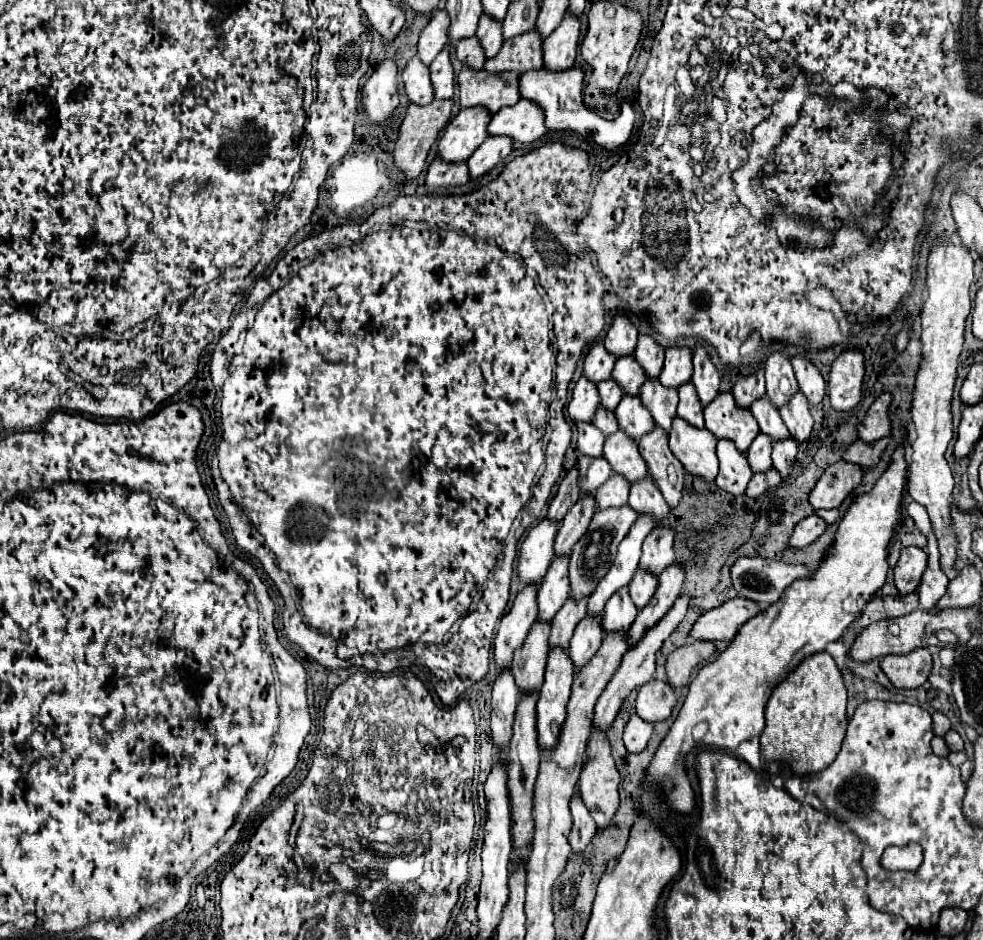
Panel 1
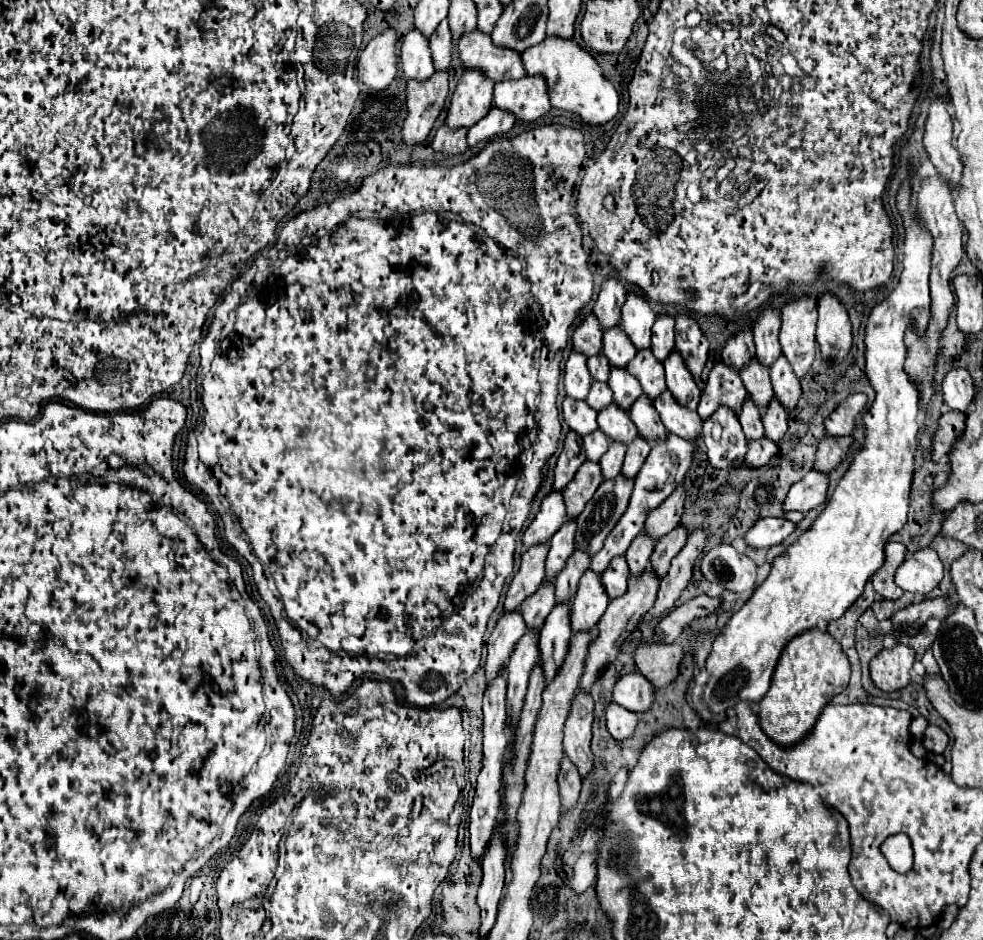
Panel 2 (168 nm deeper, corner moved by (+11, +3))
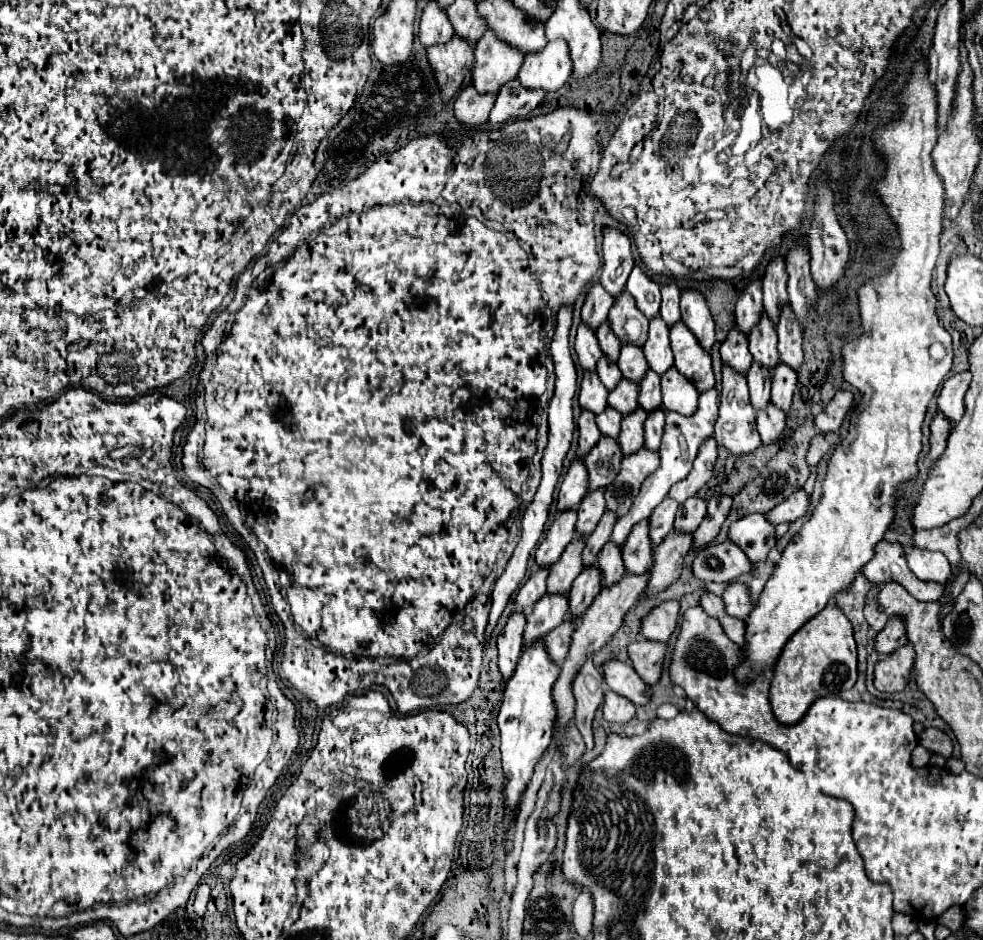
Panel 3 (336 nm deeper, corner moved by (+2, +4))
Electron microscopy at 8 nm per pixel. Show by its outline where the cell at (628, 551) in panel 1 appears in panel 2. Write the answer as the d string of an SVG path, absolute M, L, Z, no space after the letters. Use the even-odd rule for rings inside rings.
M668 435L666 443L662 443L662 447L652 447L646 463L642 465L642 471L636 475L636 483L634 483L634 491L632 491L632 497L630 497L630 505L626 509L626 513L622 515L622 519L618 521L618 525L610 531L606 543L604 543L604 549L592 557L590 561L590 571L594 573L604 573L606 567L610 565L610 561L618 555L624 555L630 547L630 543L636 539L636 535L644 529L644 521L648 517L648 513L652 509L658 507L658 503L664 503L666 497L678 487L678 483L682 483L688 467L690 467L690 461L692 461L692 455L694 455L694 443L686 441L686 439L678 439L676 435Z

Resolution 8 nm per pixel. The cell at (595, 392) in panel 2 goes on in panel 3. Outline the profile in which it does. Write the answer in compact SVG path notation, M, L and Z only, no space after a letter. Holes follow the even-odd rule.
M605 354L597 362L597 374L599 374L601 382L607 386L607 390L613 390L619 384L621 376L623 376L621 370L619 370L619 366L617 366L617 362L609 360Z

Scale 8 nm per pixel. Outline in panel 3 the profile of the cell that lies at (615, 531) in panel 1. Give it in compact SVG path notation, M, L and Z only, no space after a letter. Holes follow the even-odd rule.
M641 448L635 454L629 454L621 462L621 472L607 486L607 510L617 512L621 518L629 512L635 494L639 492L643 480L659 468L659 452Z

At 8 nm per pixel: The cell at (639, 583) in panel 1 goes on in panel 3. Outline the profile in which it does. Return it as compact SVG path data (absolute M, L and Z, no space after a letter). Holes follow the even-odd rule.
M665 498L651 514L649 518L649 534L653 544L661 544L663 538L673 530L673 520L675 520L675 512L677 512L677 502L673 498Z

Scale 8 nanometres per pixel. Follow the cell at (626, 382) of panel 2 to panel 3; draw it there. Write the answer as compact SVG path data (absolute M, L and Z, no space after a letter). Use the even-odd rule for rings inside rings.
M623 344L621 346L621 356L619 356L617 364L623 372L623 378L633 380L633 382L641 382L643 374L649 368L645 354L643 354L643 348L639 348L635 344Z

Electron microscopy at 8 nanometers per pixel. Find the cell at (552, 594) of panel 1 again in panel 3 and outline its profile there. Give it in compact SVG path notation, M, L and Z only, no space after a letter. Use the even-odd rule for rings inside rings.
M597 488L585 494L583 502L579 504L579 520L577 520L577 536L589 536L595 530L597 522L605 514L605 490Z

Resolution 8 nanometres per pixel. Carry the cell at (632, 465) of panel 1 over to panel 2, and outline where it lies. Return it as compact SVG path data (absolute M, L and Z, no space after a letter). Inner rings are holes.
M614 405L598 413L598 427L610 441L618 441L624 445L630 445L638 437L638 429L630 421L628 413Z

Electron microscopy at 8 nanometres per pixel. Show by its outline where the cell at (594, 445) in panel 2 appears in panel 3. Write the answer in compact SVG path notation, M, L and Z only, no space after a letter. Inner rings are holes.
M607 406L607 408L597 416L597 426L599 426L601 434L617 438L617 436L619 436L619 428L621 428L621 418L623 418L623 416L621 416L615 408Z

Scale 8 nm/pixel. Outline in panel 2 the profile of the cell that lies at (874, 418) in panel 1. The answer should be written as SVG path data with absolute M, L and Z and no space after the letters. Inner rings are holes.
M856 393L856 395L850 395L848 399L844 399L834 409L834 413L824 421L828 435L832 435L832 437L852 435L858 415L866 409L866 401L868 401L868 397L864 393Z

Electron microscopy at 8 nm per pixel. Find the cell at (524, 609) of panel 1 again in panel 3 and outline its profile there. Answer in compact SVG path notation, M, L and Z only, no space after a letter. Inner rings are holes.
M569 508L557 514L555 522L551 524L543 542L537 548L535 560L539 566L551 566L559 560L559 556L575 536L575 522L577 522L577 508Z

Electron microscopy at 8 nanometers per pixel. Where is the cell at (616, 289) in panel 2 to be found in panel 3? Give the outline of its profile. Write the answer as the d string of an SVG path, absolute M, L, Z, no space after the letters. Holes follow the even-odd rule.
M617 228L603 230L603 270L601 270L601 284L607 288L609 294L617 296L625 290L625 282L629 278L633 262L631 252L631 238Z

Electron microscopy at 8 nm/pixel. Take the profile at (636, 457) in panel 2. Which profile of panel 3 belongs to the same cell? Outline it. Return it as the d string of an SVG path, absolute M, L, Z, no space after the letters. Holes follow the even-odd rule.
M657 408L647 416L647 422L645 422L645 448L659 450L663 426L665 426L665 410Z

